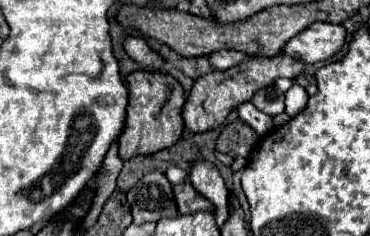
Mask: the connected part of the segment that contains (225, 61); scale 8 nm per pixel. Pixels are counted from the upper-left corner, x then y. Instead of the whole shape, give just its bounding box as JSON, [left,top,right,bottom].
[207,50,245,70]

